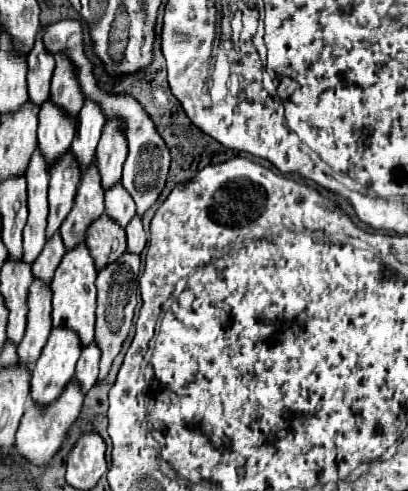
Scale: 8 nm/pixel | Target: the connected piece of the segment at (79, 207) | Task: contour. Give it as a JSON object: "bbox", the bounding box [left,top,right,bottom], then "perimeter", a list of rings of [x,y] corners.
{"bbox":[61,166,103,250],"perimeter":[[[97,166],[89,168],[79,184],[73,210],[61,224],[61,238],[67,250],[79,246],[85,242],[85,232],[87,228],[103,214],[103,188],[101,188],[101,178],[97,172]]]}

